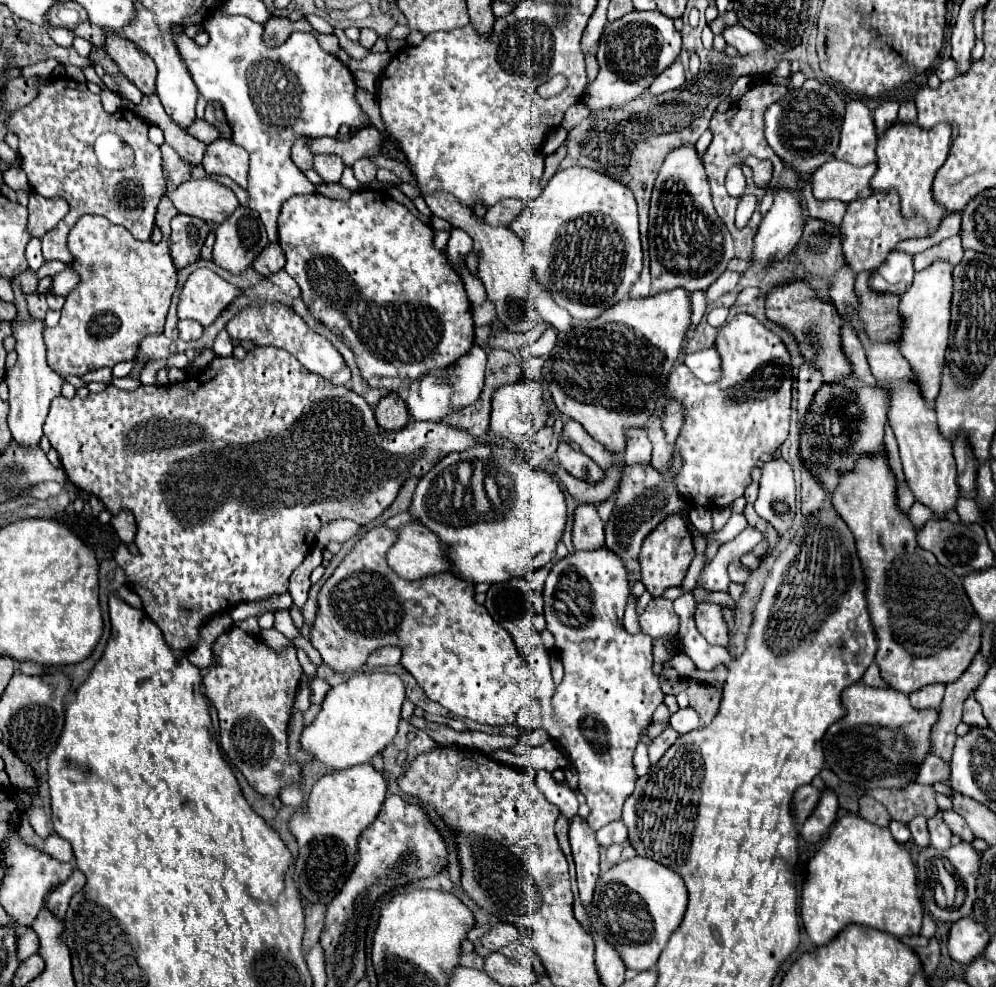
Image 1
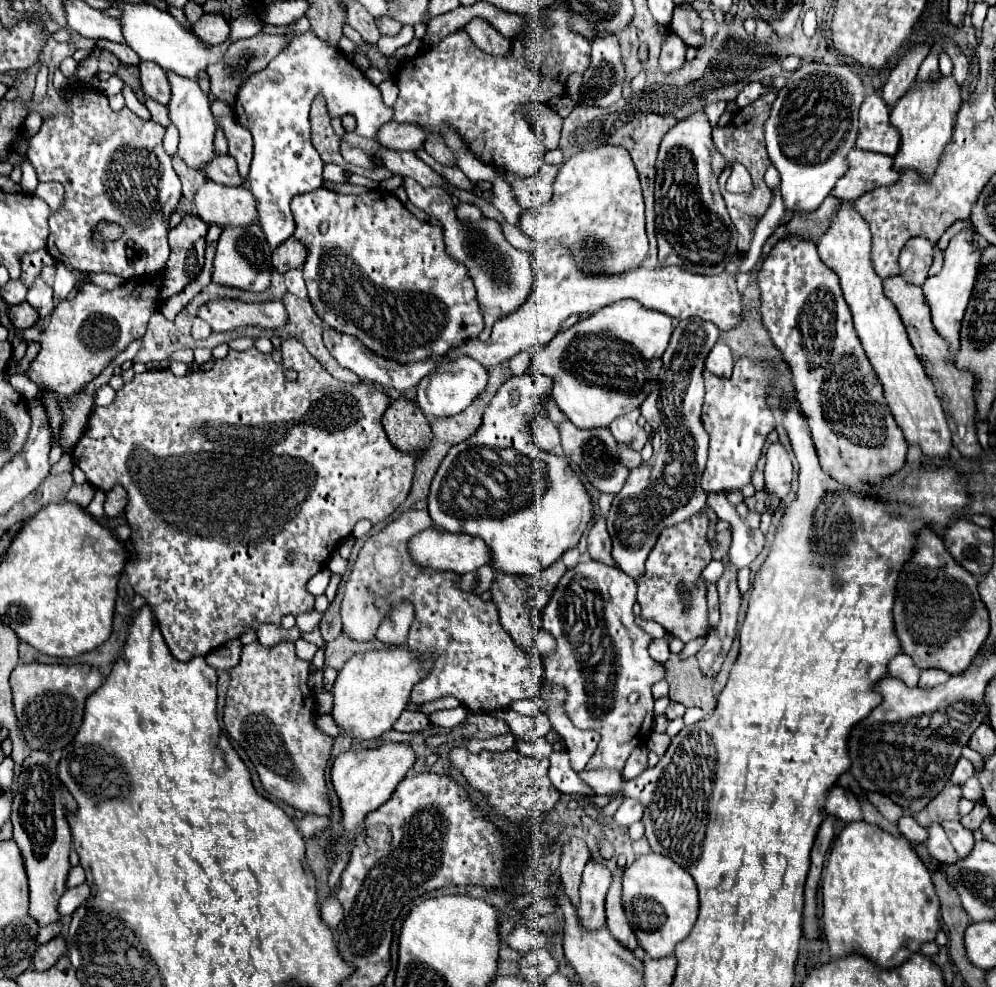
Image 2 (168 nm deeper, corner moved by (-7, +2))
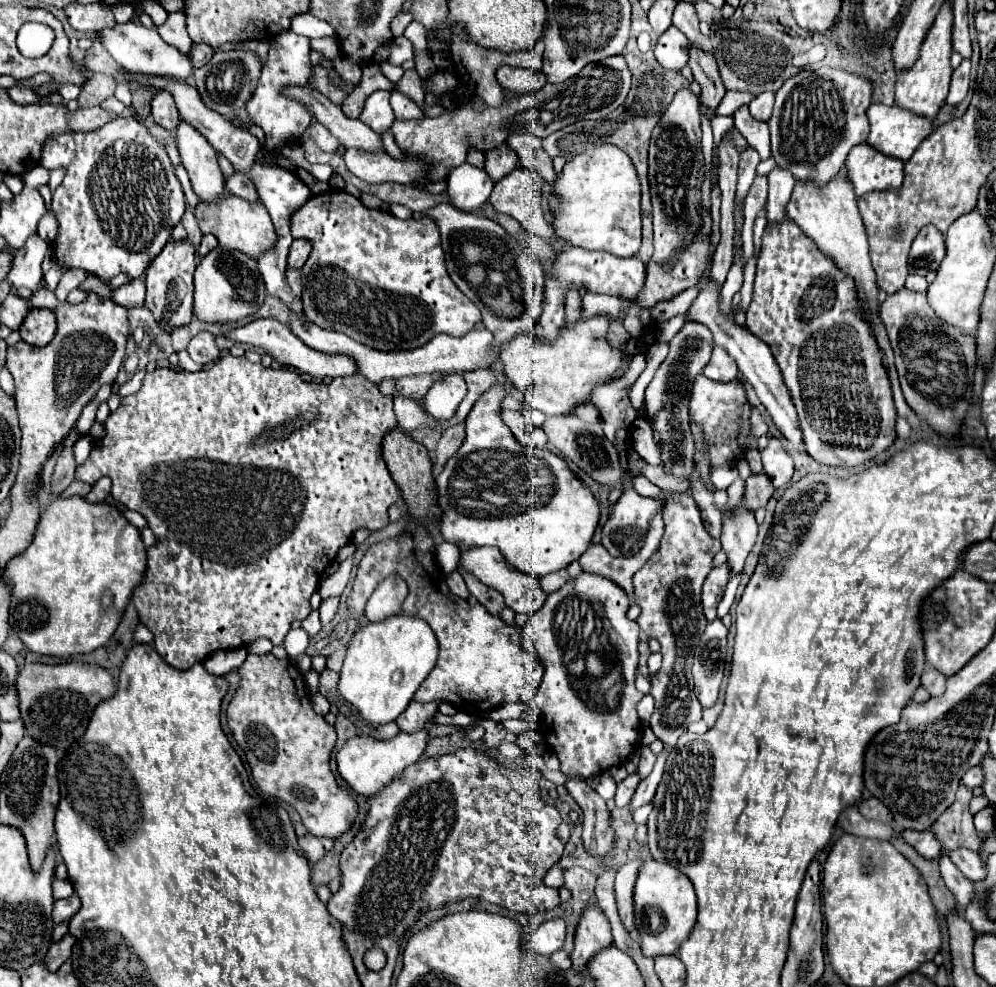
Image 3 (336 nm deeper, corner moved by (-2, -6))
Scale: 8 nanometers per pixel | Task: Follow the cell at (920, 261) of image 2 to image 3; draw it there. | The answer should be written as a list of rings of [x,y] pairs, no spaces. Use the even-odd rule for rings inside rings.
[[[923,226],[911,246],[911,274],[917,272],[917,262],[927,260],[925,270],[937,270],[945,256],[945,234],[941,234],[935,226]]]

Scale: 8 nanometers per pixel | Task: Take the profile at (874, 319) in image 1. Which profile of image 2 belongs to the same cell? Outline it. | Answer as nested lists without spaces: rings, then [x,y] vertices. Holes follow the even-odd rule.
[[[894,276],[894,278],[888,278],[884,280],[884,292],[886,296],[894,302],[894,306],[898,308],[900,312],[900,318],[906,326],[906,332],[908,332],[908,338],[910,338],[910,344],[912,348],[916,350],[916,356],[922,360],[924,364],[924,372],[926,376],[932,380],[934,388],[936,388],[936,394],[942,402],[942,408],[944,408],[944,414],[946,414],[946,420],[950,424],[950,430],[956,434],[956,426],[962,424],[966,426],[966,434],[968,438],[964,440],[956,440],[956,448],[964,454],[964,456],[978,456],[980,454],[980,444],[976,440],[976,432],[974,432],[974,412],[976,412],[976,406],[974,406],[974,394],[972,394],[972,386],[974,386],[974,378],[968,370],[958,370],[956,368],[956,358],[950,356],[948,352],[948,342],[936,332],[934,324],[932,324],[932,318],[930,318],[930,306],[924,298],[924,292],[920,286],[912,284],[912,282],[906,282],[902,276]]]

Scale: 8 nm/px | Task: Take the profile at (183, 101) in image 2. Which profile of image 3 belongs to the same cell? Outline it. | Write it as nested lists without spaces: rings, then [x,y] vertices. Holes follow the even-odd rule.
[[[183,120],[177,126],[177,148],[181,164],[191,178],[191,186],[201,200],[213,202],[227,192],[225,178],[217,166],[217,152],[203,134]]]

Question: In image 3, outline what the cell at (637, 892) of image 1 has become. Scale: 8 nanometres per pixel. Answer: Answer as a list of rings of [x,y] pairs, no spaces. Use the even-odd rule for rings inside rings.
[[[649,858],[639,868],[633,900],[635,900],[635,926],[641,934],[643,954],[649,958],[675,954],[679,950],[679,944],[687,938],[697,920],[697,898],[691,880],[673,866]]]

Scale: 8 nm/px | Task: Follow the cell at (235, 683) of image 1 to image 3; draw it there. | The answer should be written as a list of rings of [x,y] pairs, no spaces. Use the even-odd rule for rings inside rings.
[[[249,654],[237,672],[239,672],[241,684],[233,700],[229,702],[227,724],[235,736],[235,742],[245,752],[255,784],[265,796],[279,798],[295,806],[309,834],[339,838],[343,832],[351,828],[357,816],[357,802],[343,788],[339,788],[335,776],[331,774],[329,756],[335,746],[337,734],[335,734],[335,728],[329,726],[325,718],[313,710],[301,672],[289,660],[279,660],[273,654],[263,654],[263,656]]]

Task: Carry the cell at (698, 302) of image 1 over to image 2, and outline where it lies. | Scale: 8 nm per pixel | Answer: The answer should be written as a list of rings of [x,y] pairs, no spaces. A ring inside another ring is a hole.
[[[686,318],[680,320],[672,332],[670,344],[662,356],[662,370],[658,374],[658,380],[648,394],[648,398],[642,402],[640,410],[646,422],[654,428],[654,456],[650,462],[644,462],[642,466],[630,470],[630,476],[624,484],[624,488],[614,496],[612,508],[608,512],[608,532],[612,534],[614,550],[612,556],[616,564],[632,578],[638,578],[644,572],[644,562],[656,544],[660,532],[666,526],[672,526],[676,522],[682,522],[684,518],[700,512],[706,506],[706,492],[700,486],[700,478],[706,466],[708,458],[708,434],[700,422],[700,410],[702,410],[702,400],[704,400],[704,362],[712,346],[718,342],[720,330],[712,326],[712,322],[704,322],[702,318]]]

